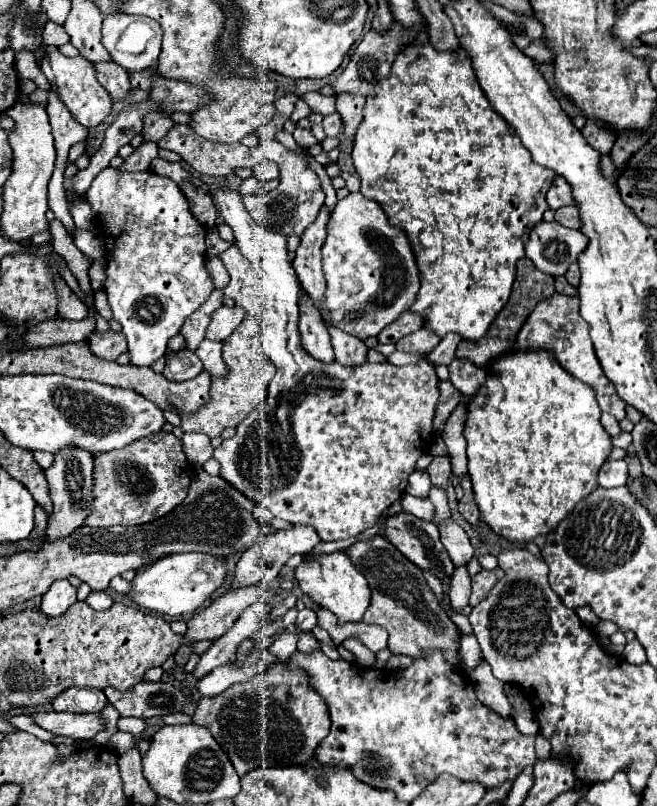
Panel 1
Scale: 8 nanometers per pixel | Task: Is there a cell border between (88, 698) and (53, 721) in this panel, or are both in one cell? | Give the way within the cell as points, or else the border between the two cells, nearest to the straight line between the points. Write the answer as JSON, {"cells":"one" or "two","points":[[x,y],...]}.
{"cells":"two","points":[[54,711],[77,714],[100,712]]}

